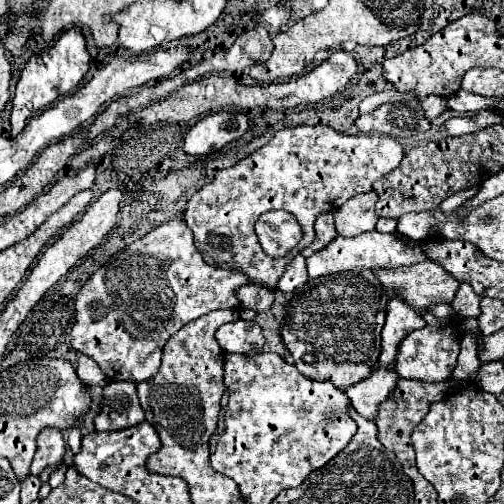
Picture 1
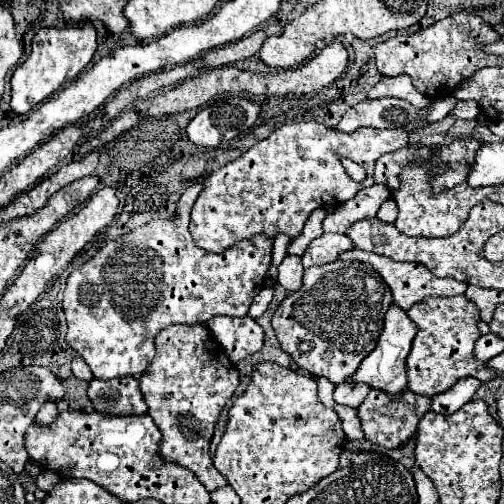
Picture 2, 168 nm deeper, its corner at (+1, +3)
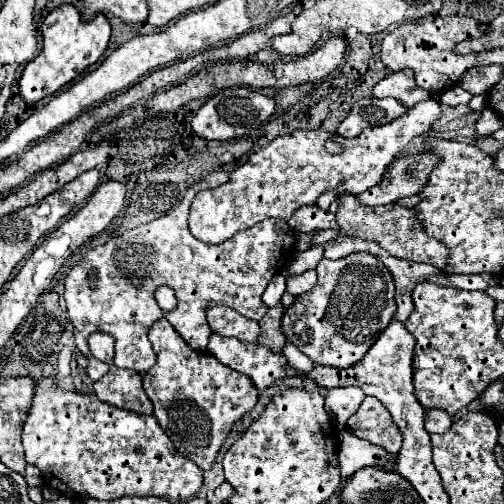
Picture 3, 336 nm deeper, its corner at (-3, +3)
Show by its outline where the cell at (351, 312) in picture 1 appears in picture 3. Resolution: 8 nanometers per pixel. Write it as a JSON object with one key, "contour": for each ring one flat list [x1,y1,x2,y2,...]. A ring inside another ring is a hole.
{"contour":[[350,254,342,260,322,260,316,266,318,282,312,290,294,298,292,306,286,308,280,330,288,342,292,342,300,352,304,352,316,366,332,366,332,368,350,368,358,364,370,346,378,340,384,328,390,324,396,314,394,302,394,280,388,268,372,254]]}

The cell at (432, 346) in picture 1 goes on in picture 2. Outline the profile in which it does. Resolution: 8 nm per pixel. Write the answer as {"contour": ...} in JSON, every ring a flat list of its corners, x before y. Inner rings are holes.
{"contour":[[466,296,452,298,428,298,420,304,414,304,408,310,408,316,418,326,416,338,412,342,412,350,408,354,408,388,414,394,436,396,452,388,462,378,478,378,480,382,490,382,496,374,488,368,486,362,478,360,474,354,474,344,480,338,478,322,480,312,476,304,470,304]]}

